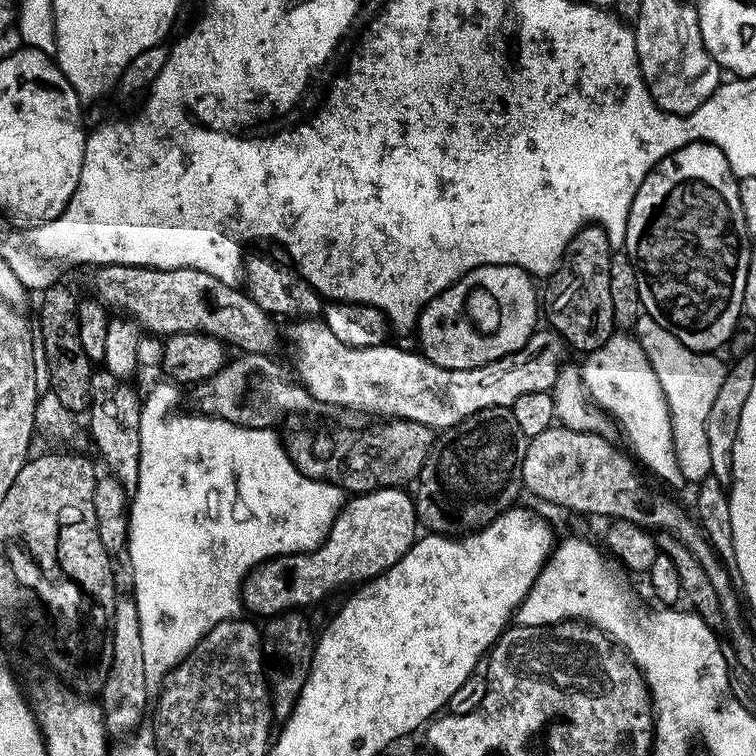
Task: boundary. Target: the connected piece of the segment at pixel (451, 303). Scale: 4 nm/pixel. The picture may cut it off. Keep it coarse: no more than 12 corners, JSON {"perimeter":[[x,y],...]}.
{"perimeter":[[470,270],[420,312],[419,351],[466,370],[522,350],[538,288]]}

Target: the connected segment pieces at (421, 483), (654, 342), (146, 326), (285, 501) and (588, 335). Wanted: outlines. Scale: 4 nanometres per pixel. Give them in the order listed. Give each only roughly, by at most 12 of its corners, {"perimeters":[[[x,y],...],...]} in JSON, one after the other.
{"perimeters":[[[511,407],[433,439],[417,521],[453,538],[522,496],[529,437]],[[641,314],[685,481],[712,475],[706,418],[729,369]],[[105,264],[95,299],[167,338],[275,357],[277,321],[193,268]],[[140,409],[126,557],[149,686],[346,493],[271,428]],[[589,224],[543,289],[551,331],[580,354],[617,331],[614,249]]]}

